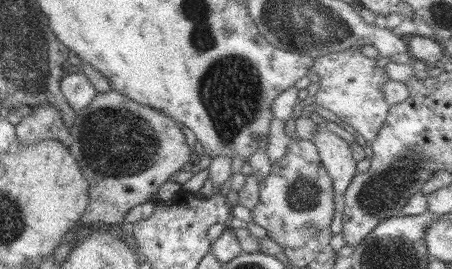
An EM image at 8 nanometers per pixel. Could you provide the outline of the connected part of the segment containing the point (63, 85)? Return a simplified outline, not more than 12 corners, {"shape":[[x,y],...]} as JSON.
{"shape":[[82,72],[67,73],[60,90],[75,112],[90,105],[97,89]]}

